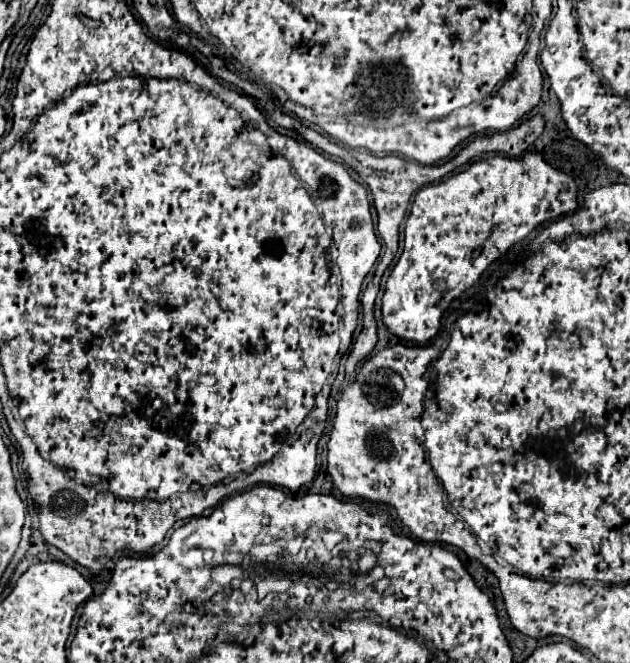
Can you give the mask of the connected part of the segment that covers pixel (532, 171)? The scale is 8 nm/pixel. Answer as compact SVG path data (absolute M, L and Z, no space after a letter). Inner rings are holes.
M525 152L518 158L507 158L507 156L491 156L485 158L485 160L479 160L479 162L473 162L469 168L463 170L463 174L453 174L449 176L447 180L439 182L439 184L431 184L431 186L425 186L413 200L413 206L411 206L411 214L407 218L407 224L405 224L405 248L403 248L403 254L399 258L399 262L395 264L395 268L391 270L391 276L387 280L387 286L385 286L385 294L383 294L383 322L385 326L395 334L399 336L401 340L407 340L407 342L413 342L413 344L427 344L441 328L441 316L443 312L449 308L449 302L455 300L461 292L465 292L467 288L471 288L479 278L481 274L487 270L487 266L491 262L495 262L497 258L505 256L507 250L515 244L515 242L521 242L525 240L541 222L545 220L555 220L555 218L561 218L569 212L573 212L577 208L577 196L575 196L577 188L575 188L575 182L569 174L561 172L559 168L553 168L549 162L543 160L541 154L537 152Z

